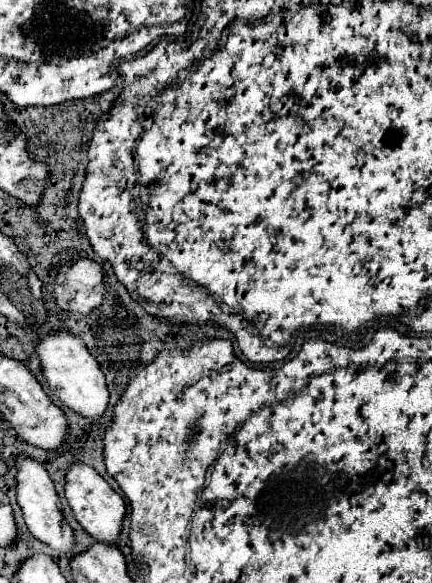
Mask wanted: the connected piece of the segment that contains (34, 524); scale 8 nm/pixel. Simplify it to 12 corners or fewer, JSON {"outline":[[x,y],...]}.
{"outline":[[18,459],[16,497],[30,533],[70,553],[74,531],[42,463]]}

